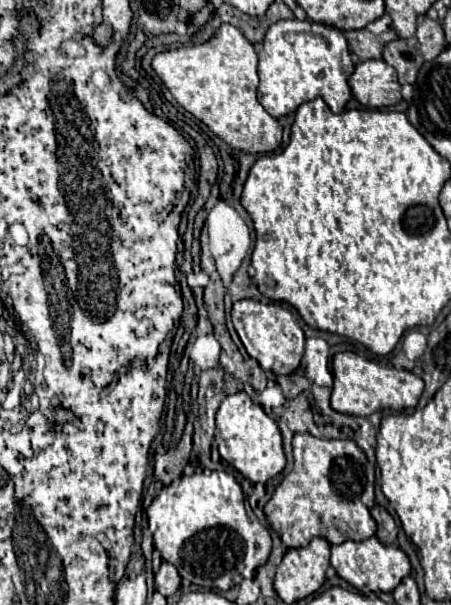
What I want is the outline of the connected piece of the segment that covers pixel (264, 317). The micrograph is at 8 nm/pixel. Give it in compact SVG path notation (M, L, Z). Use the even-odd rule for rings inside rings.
M242 299L232 306L232 322L247 353L260 363L264 371L272 371L274 375L290 375L298 369L304 355L304 331L288 307L280 303Z

